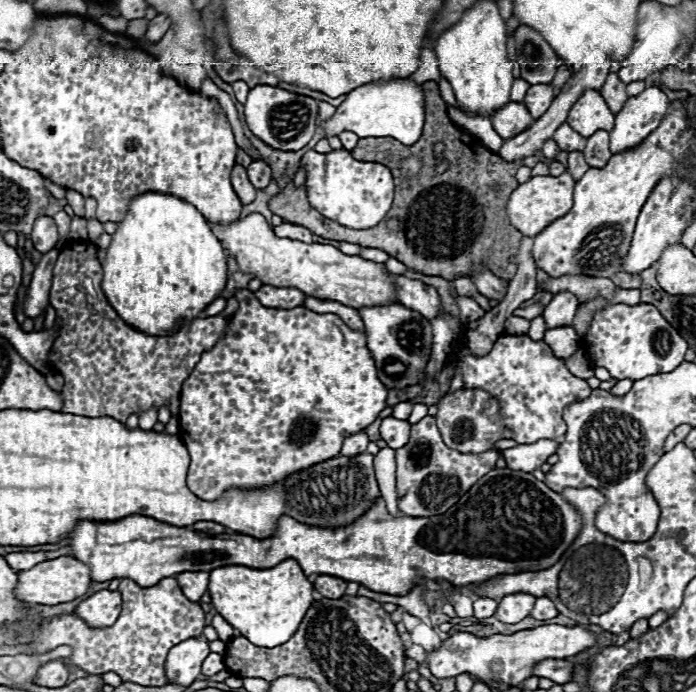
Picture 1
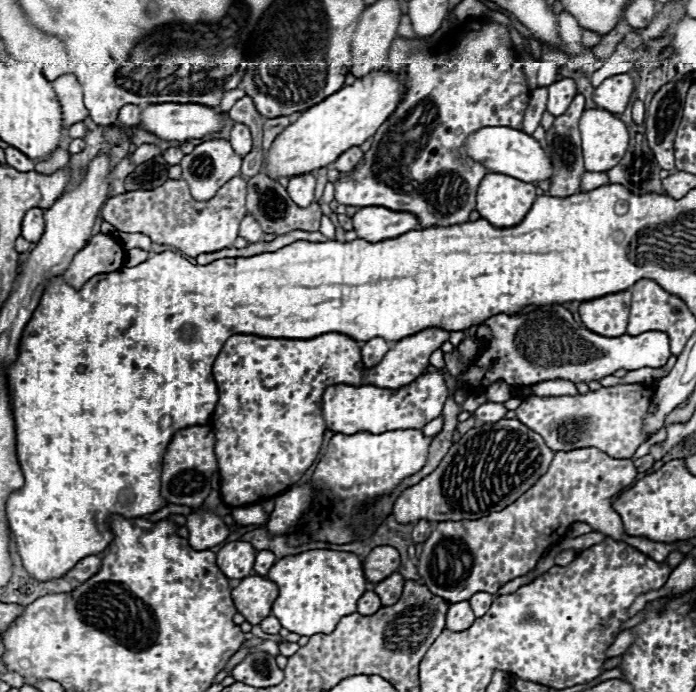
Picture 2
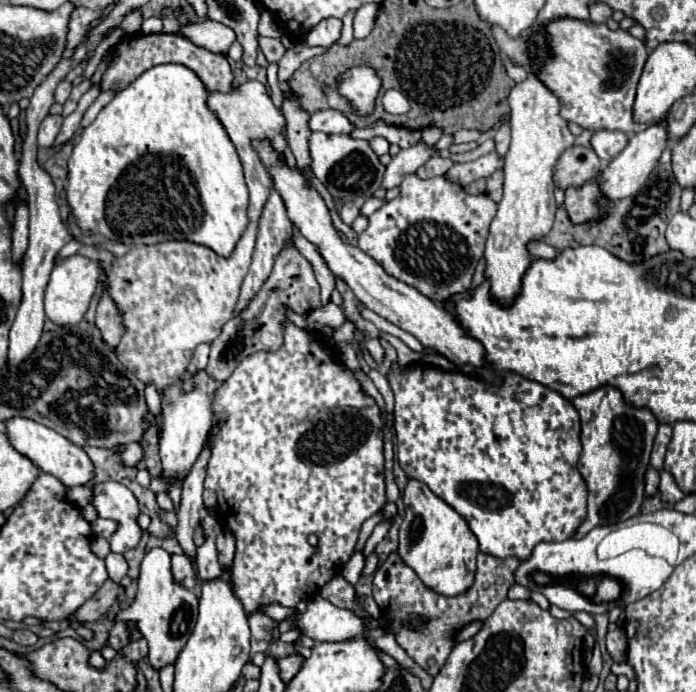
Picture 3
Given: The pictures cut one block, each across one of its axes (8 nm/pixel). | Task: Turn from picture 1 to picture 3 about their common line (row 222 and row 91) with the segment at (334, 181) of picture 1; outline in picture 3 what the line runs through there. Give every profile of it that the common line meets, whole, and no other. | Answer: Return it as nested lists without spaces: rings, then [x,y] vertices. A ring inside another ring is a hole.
[[[356,66],[340,76],[338,92],[352,102],[356,112],[370,114],[380,92],[380,78],[372,68]]]

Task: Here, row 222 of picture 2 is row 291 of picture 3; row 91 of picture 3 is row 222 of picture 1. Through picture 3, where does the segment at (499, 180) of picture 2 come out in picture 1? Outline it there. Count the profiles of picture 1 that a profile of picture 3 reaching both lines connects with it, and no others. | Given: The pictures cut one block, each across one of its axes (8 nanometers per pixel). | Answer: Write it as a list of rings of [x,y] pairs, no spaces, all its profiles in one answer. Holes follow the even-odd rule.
[[[564,172],[562,176],[532,176],[528,182],[520,184],[510,200],[508,200],[508,218],[512,226],[516,226],[524,236],[536,236],[540,230],[544,230],[552,220],[562,218],[572,208],[572,192],[574,192],[574,180],[570,172]]]

